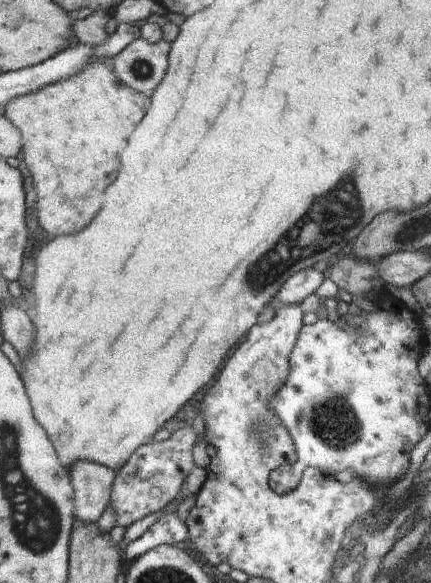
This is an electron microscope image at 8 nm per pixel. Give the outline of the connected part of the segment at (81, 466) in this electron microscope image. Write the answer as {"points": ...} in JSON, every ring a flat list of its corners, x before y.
{"points":[[79,460,68,473,76,489,76,518,87,524,99,522,106,508,110,506,113,484,117,473,97,462]]}

